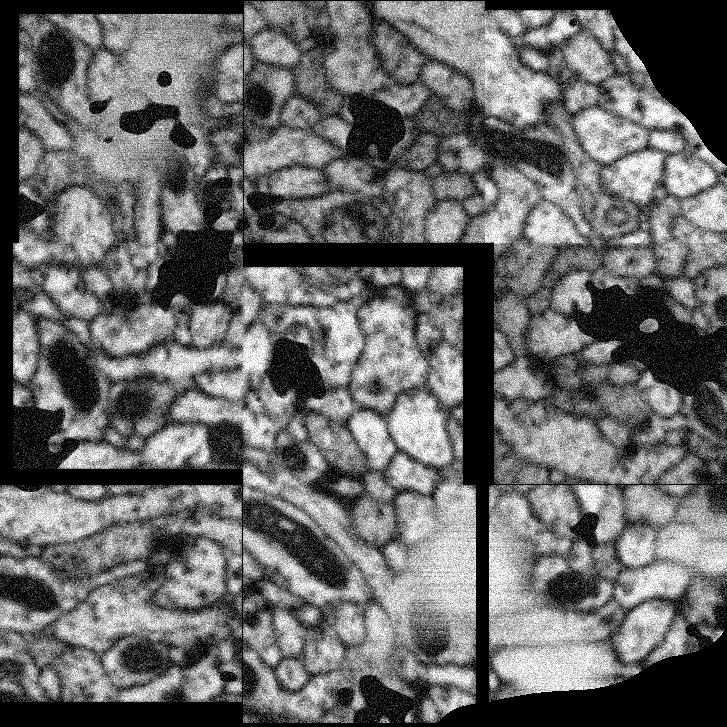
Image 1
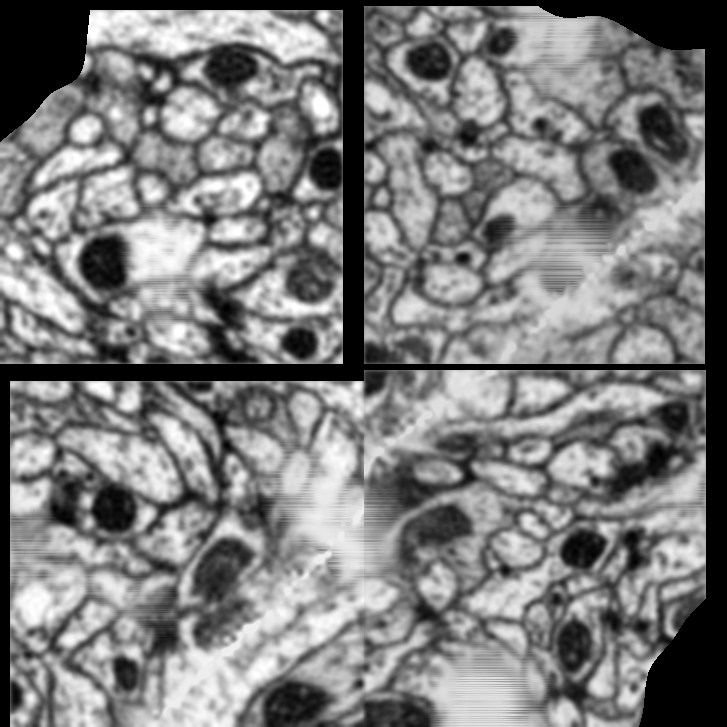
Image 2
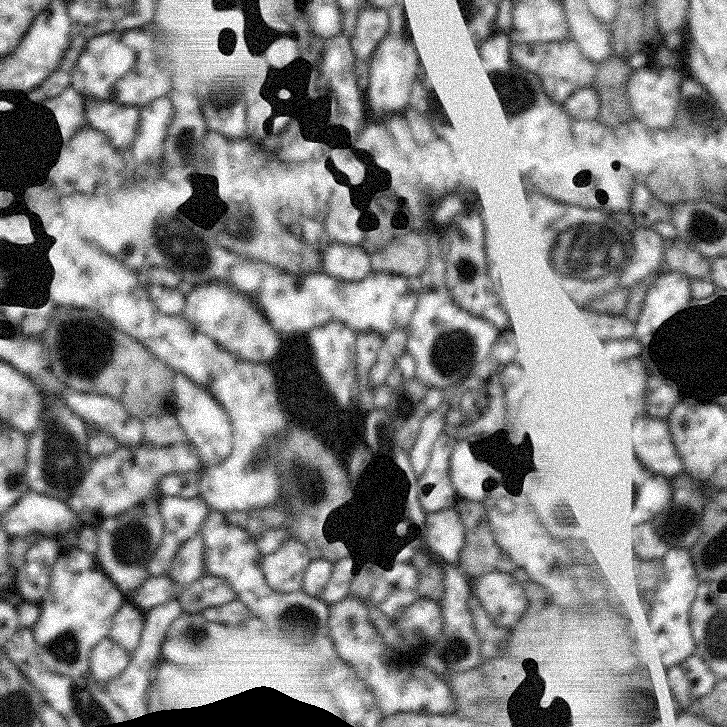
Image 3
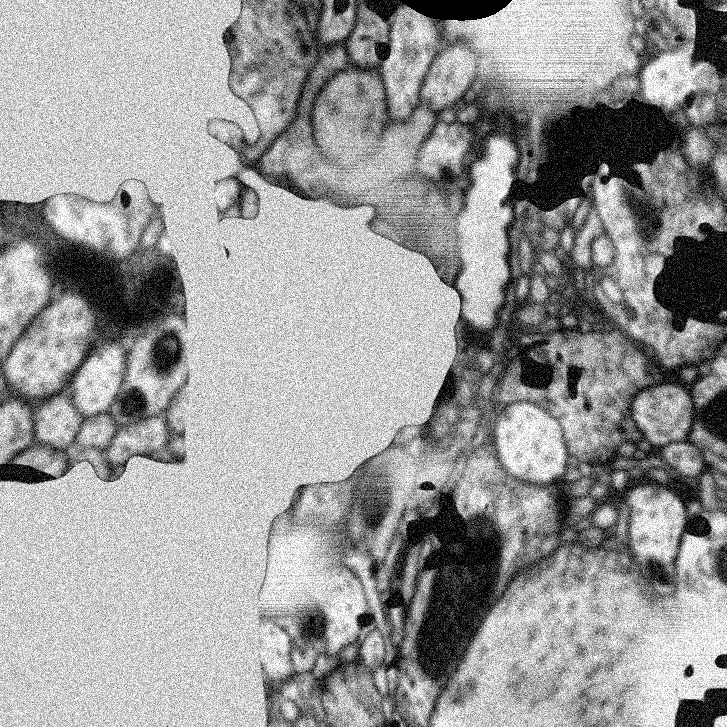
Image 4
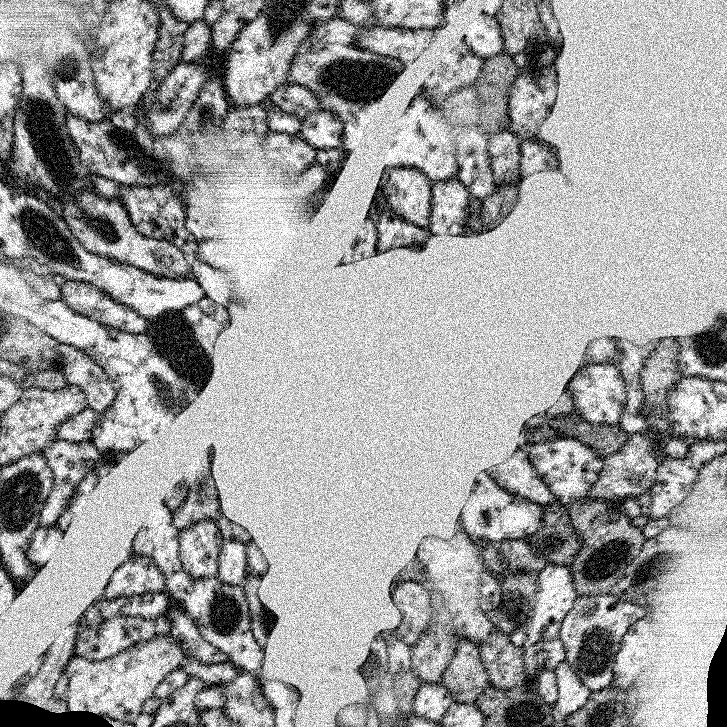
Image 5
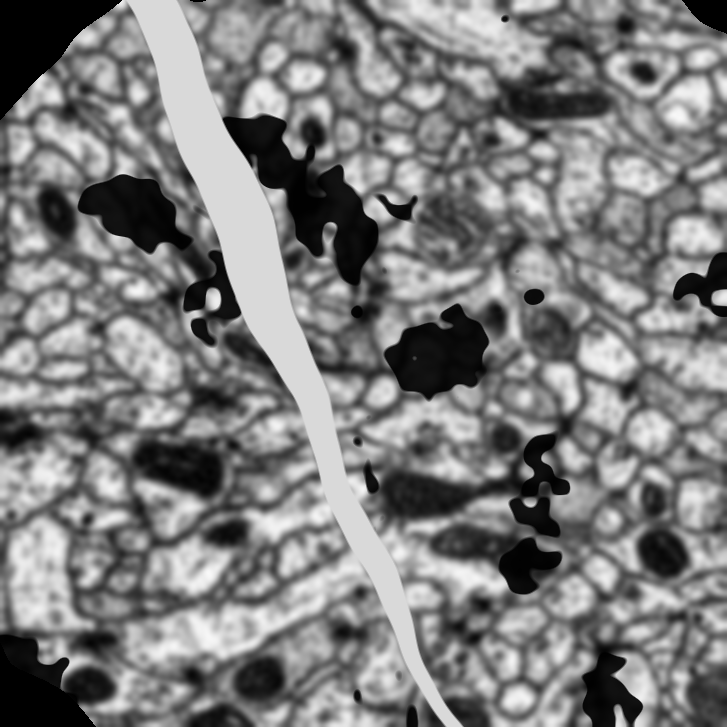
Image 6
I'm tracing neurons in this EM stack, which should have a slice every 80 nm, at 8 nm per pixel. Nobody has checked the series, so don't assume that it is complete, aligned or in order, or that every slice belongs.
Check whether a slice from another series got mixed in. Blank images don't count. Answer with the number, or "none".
4

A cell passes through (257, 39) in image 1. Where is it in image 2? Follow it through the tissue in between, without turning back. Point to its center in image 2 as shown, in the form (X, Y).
(69, 160)

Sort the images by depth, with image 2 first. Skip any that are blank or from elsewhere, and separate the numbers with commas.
2, 3, 5, 6, 1

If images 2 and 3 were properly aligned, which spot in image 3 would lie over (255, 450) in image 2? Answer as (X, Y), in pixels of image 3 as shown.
(343, 205)

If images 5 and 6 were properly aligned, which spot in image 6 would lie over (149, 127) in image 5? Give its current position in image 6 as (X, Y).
(219, 380)

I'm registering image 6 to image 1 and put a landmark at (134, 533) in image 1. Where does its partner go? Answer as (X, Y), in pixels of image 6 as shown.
(311, 631)

